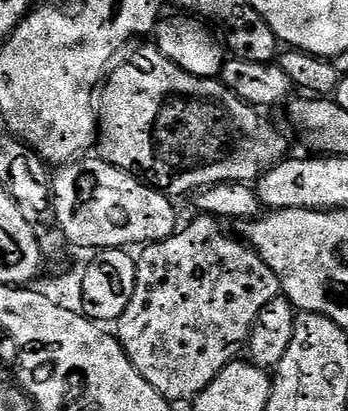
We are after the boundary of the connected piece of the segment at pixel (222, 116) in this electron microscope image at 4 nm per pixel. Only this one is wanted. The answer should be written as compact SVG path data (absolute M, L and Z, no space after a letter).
M156 45L142 48L137 53L136 59L140 62L140 67L135 67L132 63L124 63L121 67L116 65L111 68L110 74L106 79L106 86L103 88L103 91L105 90L104 96L102 96L102 91L98 99L98 155L111 167L129 171L140 182L145 183L148 187L153 187L156 191L161 191L163 195L177 197L176 195L190 194L189 196L191 196L193 193L199 193L219 183L255 184L256 180L266 174L275 163L281 163L284 159L289 158L288 139L264 116L267 114L263 110L252 107L249 103L242 102L225 83L220 82L219 78L207 79L206 77L194 76L193 73L188 73L186 69L182 69L178 64L172 63L160 52Z

